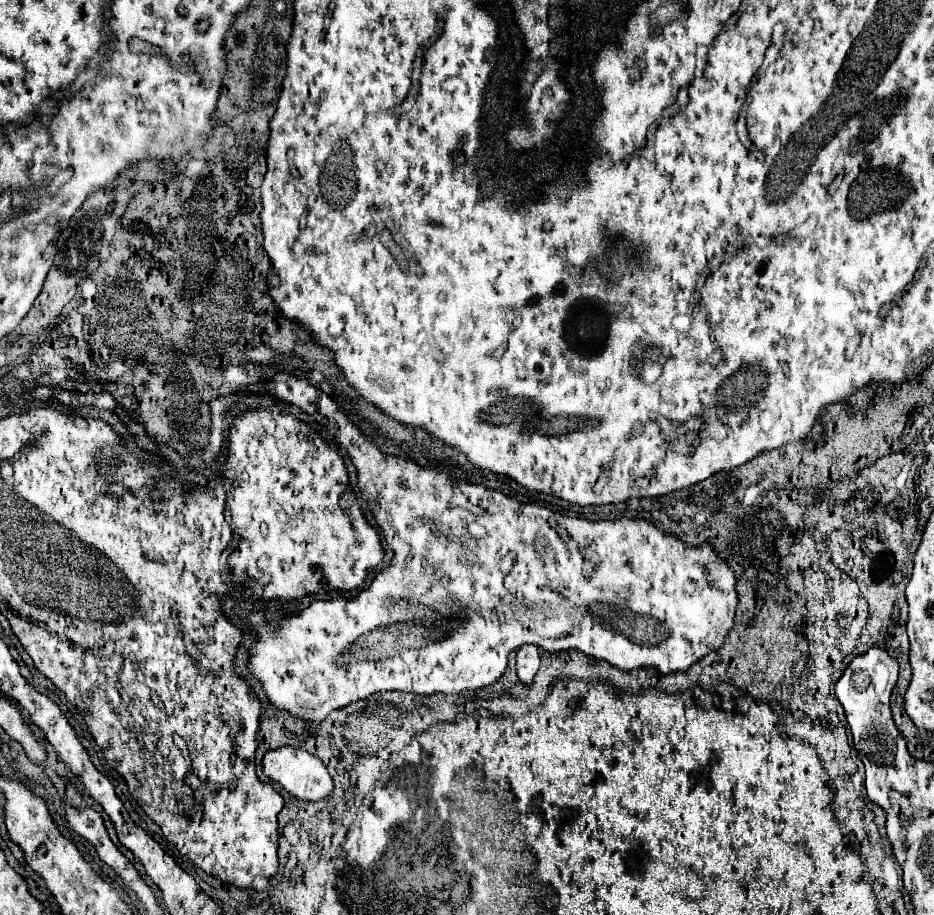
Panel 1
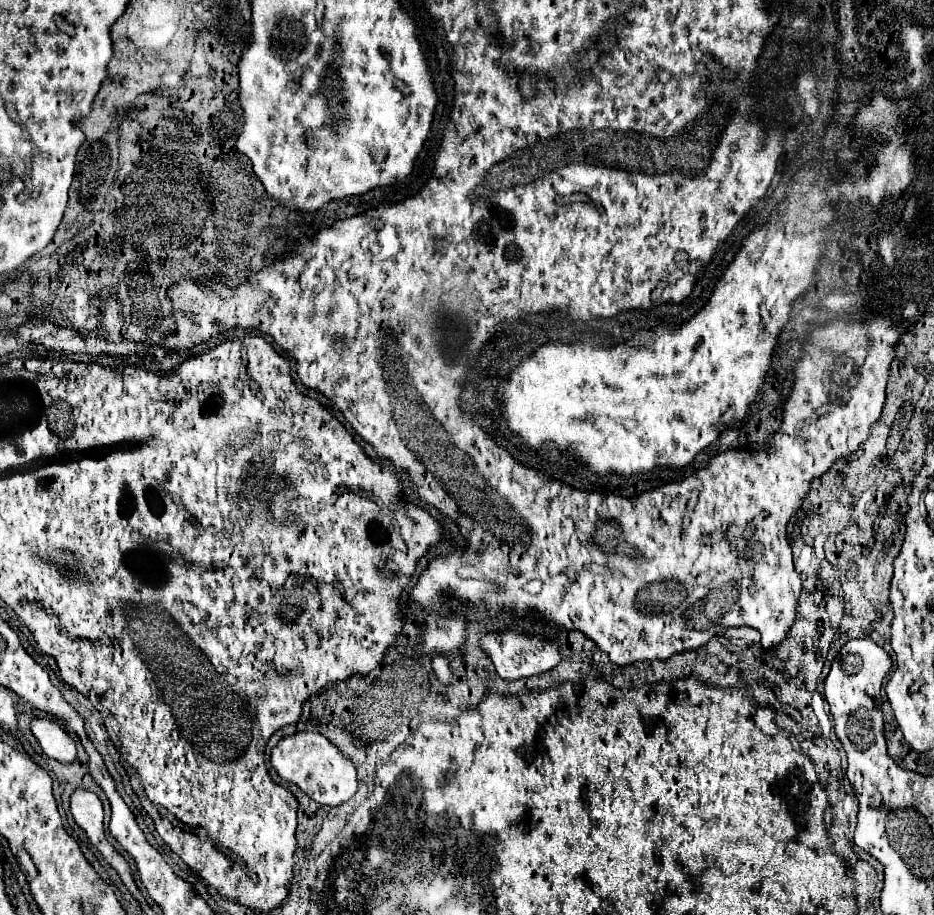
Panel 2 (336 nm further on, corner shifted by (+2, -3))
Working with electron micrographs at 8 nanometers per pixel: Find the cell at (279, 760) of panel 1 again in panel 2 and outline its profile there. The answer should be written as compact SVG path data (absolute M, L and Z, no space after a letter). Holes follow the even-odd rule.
M302 731L280 739L272 749L270 763L282 779L298 785L308 797L322 805L346 803L358 789L354 763L346 753L342 753L334 743L330 743L322 733L316 731Z

